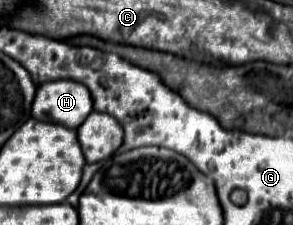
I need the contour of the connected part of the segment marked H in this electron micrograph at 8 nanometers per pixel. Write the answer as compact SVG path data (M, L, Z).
M72 79L42 83L36 91L32 117L76 129L92 113L92 97L86 85Z

